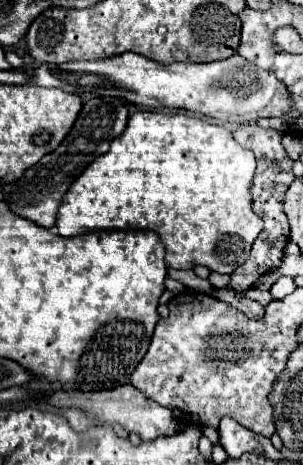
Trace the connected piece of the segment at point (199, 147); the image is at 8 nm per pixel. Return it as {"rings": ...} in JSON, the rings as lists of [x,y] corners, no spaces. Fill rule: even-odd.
{"rings":[[[140,111],[128,119],[124,133],[112,141],[110,151],[98,157],[70,185],[66,197],[62,197],[56,227],[62,237],[100,229],[156,231],[166,247],[166,263],[172,269],[204,265],[216,273],[232,273],[250,257],[252,243],[262,231],[262,219],[252,211],[250,187],[254,169],[254,153],[244,149],[226,127],[180,113]]]}

